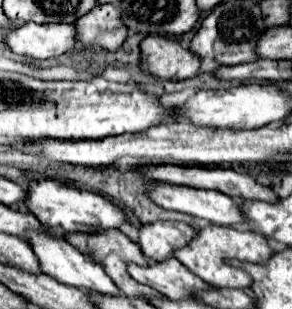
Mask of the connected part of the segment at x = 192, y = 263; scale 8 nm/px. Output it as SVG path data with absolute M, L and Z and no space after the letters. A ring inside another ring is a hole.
M212 226L212 228L202 228L198 230L198 236L184 248L176 250L174 256L196 276L200 276L204 282L220 288L240 288L246 290L252 286L252 278L242 272L240 268L232 268L226 264L226 260L240 260L240 262L254 262L254 264L264 264L272 256L272 248L268 244L268 238L250 232L250 230L236 230L232 226Z

